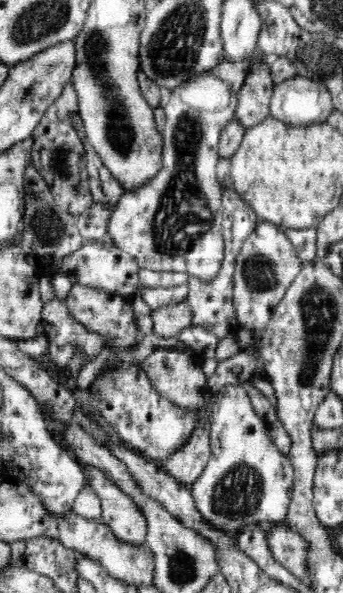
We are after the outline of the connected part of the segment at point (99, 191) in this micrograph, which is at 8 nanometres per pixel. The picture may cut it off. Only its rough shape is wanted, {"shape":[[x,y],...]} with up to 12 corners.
{"shape":[[79,112],[71,114],[73,128],[86,151],[93,201],[110,210],[125,193],[96,151],[86,141]]}

